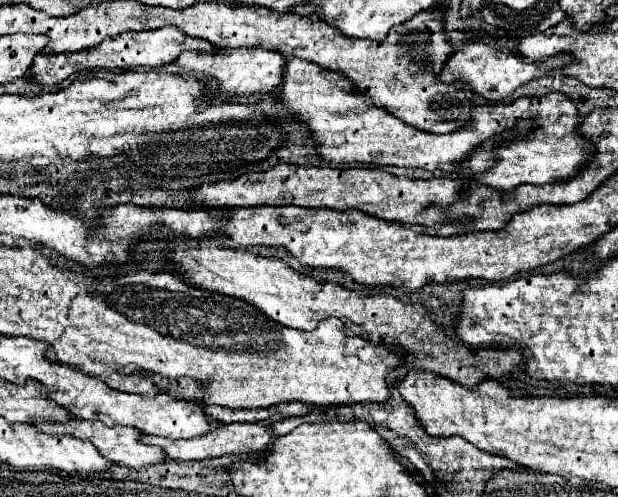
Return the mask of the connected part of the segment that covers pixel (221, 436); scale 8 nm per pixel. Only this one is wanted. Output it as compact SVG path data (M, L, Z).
M223 424L211 430L209 434L203 434L199 438L189 440L171 440L171 438L157 438L157 436L145 436L145 444L157 444L163 448L165 456L169 460L205 460L209 456L223 456L223 454L239 454L239 452L261 452L267 448L267 444L273 440L273 434L267 424Z

